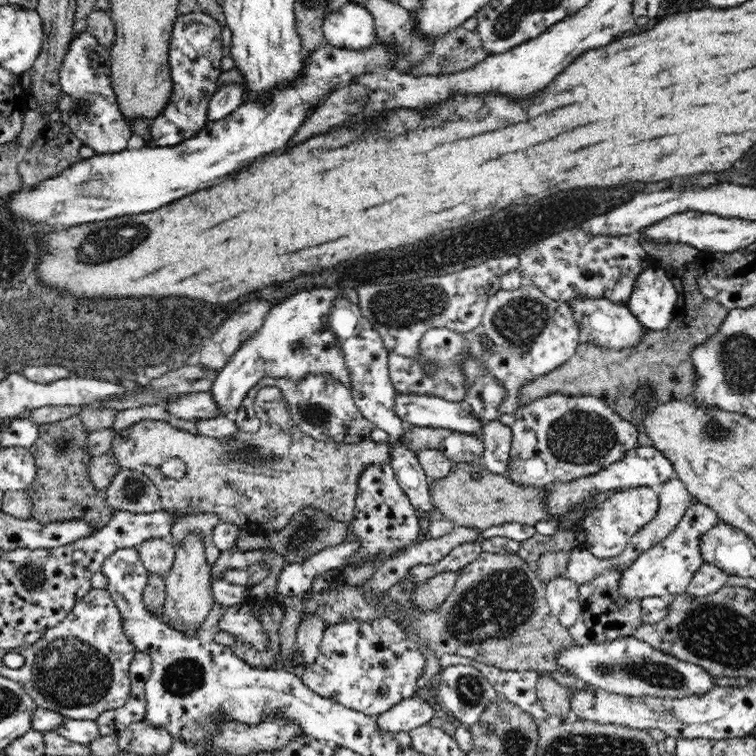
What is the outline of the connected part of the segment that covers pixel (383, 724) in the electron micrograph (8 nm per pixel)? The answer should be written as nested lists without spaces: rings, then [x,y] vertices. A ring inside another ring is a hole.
[[[413,696],[379,714],[375,721],[381,730],[398,734],[398,732],[409,732],[413,728],[429,724],[433,716],[434,709],[424,699]]]

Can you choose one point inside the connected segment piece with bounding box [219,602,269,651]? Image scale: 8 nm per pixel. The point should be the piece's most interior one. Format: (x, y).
(239, 620)

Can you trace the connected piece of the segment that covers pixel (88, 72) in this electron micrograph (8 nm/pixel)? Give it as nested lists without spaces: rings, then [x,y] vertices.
[[[87,31],[76,34],[70,41],[68,52],[63,58],[59,72],[59,81],[65,94],[76,100],[84,100],[86,110],[83,115],[64,111],[56,118],[64,121],[74,134],[83,142],[83,146],[93,148],[98,154],[117,153],[132,146],[130,125],[122,117],[118,108],[114,89],[110,82],[111,60],[109,48],[101,45],[94,35]]]

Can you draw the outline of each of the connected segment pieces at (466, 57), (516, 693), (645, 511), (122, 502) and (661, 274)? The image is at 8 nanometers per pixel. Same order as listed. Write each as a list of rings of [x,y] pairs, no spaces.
[[[460,26],[434,41],[429,56],[409,74],[416,78],[424,74],[454,74],[455,71],[468,70],[489,54],[482,47],[478,33]]]
[[[456,654],[439,655],[441,668],[457,664],[470,665],[481,671],[498,695],[514,703],[524,713],[530,714],[536,722],[548,720],[546,711],[537,700],[536,683],[540,672],[535,670],[500,670],[470,658]]]
[[[639,486],[622,489],[610,494],[608,498],[597,506],[597,509],[582,518],[577,532],[577,548],[586,549],[596,558],[614,558],[624,552],[630,539],[644,525],[653,520],[658,509],[662,508],[659,494],[651,487]]]
[[[121,468],[105,491],[105,505],[113,512],[150,514],[162,510],[156,485],[138,470]]]
[[[646,269],[638,276],[630,297],[625,306],[644,328],[660,331],[670,326],[679,298],[665,269]]]

